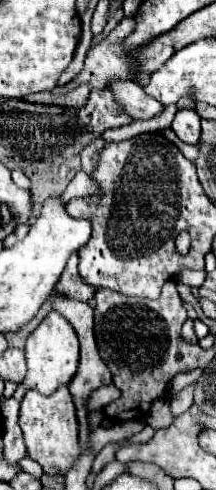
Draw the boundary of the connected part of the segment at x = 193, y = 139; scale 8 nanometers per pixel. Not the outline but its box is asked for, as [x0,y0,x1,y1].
[172,108,200,144]

